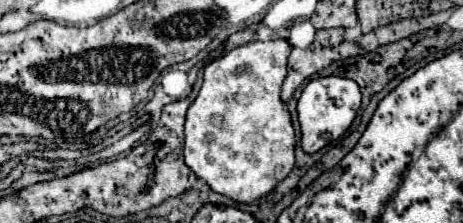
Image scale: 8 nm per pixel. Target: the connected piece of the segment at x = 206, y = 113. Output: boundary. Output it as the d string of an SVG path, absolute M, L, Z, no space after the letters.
M285 39L245 43L213 61L203 75L203 85L197 99L191 103L185 117L185 163L213 191L237 201L253 203L273 191L295 165L295 129L291 113L281 99L281 85L287 77L287 59L291 45Z

